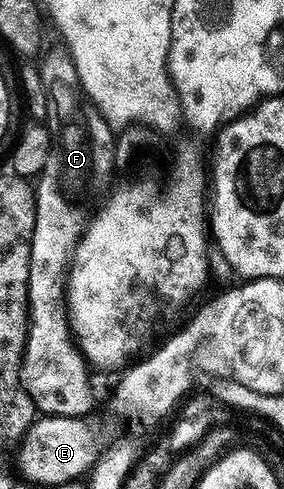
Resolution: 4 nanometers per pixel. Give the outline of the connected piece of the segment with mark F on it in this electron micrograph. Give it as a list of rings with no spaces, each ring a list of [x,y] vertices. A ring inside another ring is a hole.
[[[67,51],[52,52],[38,67],[42,78],[42,86],[48,93],[48,112],[46,127],[52,136],[50,158],[35,181],[36,217],[34,218],[34,234],[30,246],[30,278],[28,279],[28,341],[24,347],[24,360],[20,363],[20,384],[30,394],[37,413],[45,416],[78,416],[89,415],[88,411],[96,404],[96,396],[92,393],[92,380],[88,377],[90,365],[85,360],[75,339],[70,333],[62,297],[66,292],[66,271],[73,249],[84,232],[86,221],[90,216],[88,203],[92,196],[109,187],[112,164],[117,163],[114,130],[102,118],[102,114],[93,106],[91,100],[84,95],[80,87],[80,79],[72,57]]]

